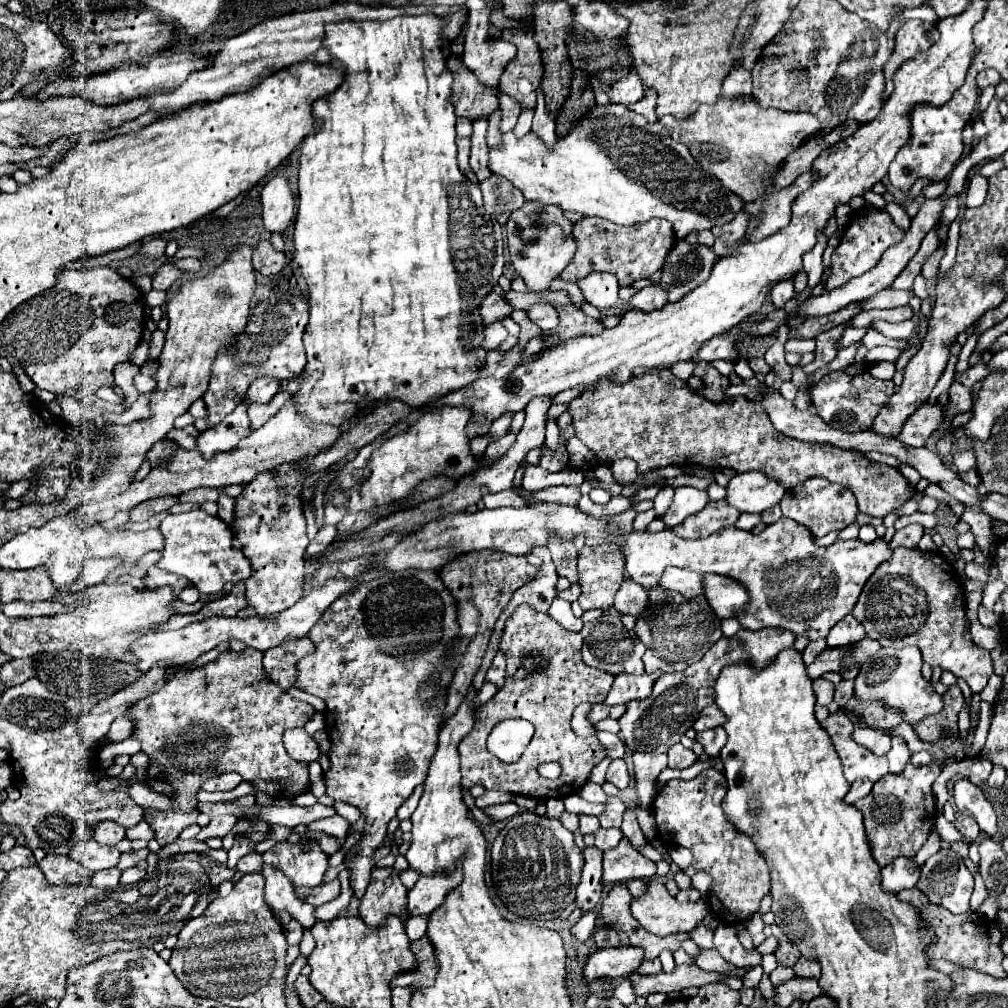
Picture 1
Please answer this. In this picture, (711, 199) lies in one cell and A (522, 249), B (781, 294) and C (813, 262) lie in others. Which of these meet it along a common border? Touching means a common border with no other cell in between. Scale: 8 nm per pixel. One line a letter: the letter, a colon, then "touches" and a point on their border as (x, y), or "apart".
A: touches (547, 204)
B: apart
C: apart

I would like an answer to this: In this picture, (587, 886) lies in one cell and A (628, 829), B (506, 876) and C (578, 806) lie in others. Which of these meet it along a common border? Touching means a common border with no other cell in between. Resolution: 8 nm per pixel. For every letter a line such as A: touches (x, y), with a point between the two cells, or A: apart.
A: apart
B: touches (580, 876)
C: apart

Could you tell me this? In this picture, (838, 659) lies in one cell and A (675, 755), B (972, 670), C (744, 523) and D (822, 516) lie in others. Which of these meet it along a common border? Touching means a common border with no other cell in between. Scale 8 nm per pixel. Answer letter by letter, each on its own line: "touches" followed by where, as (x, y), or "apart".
A: apart
B: touches (875, 640)
C: apart
D: apart

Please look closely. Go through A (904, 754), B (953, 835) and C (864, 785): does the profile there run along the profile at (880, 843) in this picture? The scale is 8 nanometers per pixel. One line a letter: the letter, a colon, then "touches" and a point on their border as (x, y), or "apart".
A: touches (902, 770)
B: touches (933, 818)
C: touches (865, 796)

